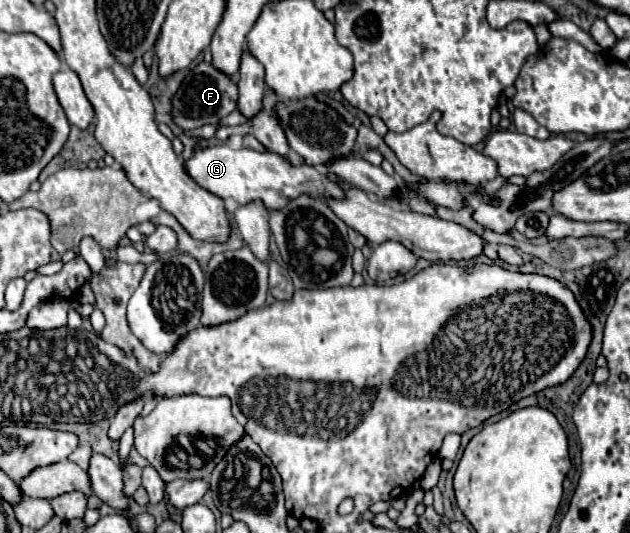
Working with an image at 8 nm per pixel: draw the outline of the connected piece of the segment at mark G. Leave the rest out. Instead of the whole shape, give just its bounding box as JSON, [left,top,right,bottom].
[185,144,345,210]

